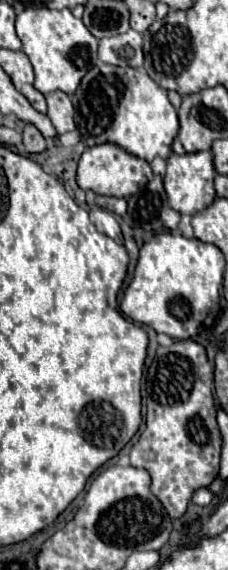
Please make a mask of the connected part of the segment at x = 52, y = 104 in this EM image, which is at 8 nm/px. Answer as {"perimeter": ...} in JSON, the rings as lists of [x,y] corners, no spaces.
{"perimeter":[[[53,91],[47,95],[47,117],[51,119],[57,135],[65,133],[65,131],[73,131],[75,123],[73,123],[73,105],[67,93],[63,91]]]}

